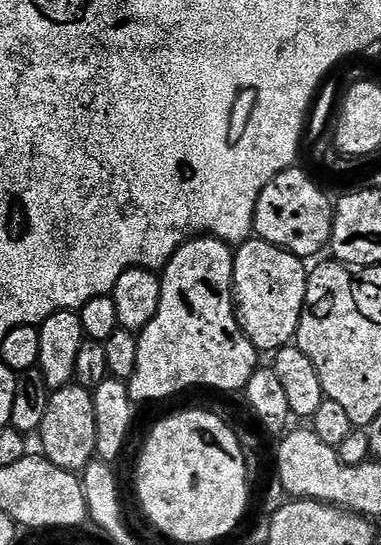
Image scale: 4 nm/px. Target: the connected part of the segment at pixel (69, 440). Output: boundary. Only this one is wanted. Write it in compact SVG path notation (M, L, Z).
M69 385L49 394L46 417L38 432L39 450L59 469L80 473L89 462L97 458L98 430L95 425L94 399L89 388L79 385Z

